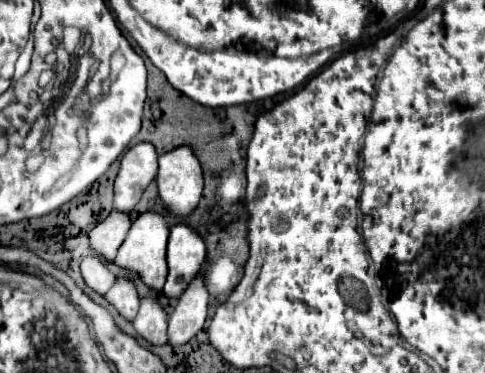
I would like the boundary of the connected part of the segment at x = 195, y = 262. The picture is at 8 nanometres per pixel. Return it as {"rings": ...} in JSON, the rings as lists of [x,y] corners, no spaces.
{"rings":[[[179,223],[171,227],[169,245],[167,245],[167,263],[169,275],[163,287],[163,295],[169,299],[179,299],[181,293],[189,287],[189,283],[201,271],[205,261],[205,245],[199,233],[187,223]]]}

